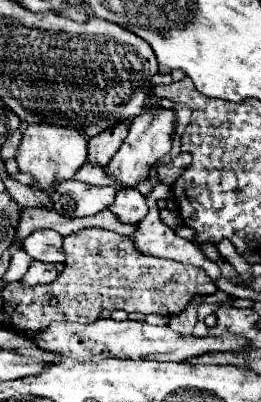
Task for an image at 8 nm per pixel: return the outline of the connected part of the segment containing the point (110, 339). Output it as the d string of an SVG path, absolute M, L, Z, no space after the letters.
M98 319L94 323L50 323L46 329L38 331L32 337L34 345L42 351L52 351L64 357L74 357L78 361L94 361L106 357L124 357L124 359L150 359L150 361L184 361L188 357L202 355L206 351L232 351L240 341L232 341L232 337L224 337L224 341L212 341L212 337L180 337L168 325L154 327L148 323L136 321L114 321L114 319Z

